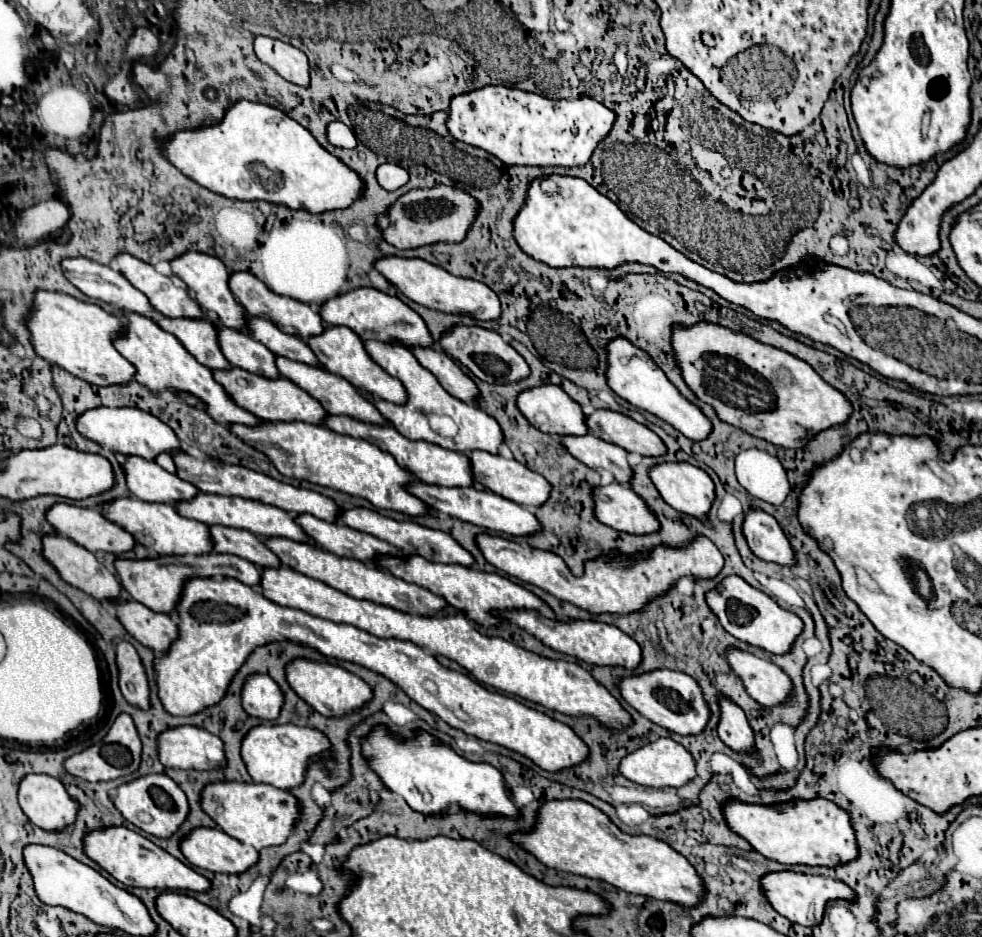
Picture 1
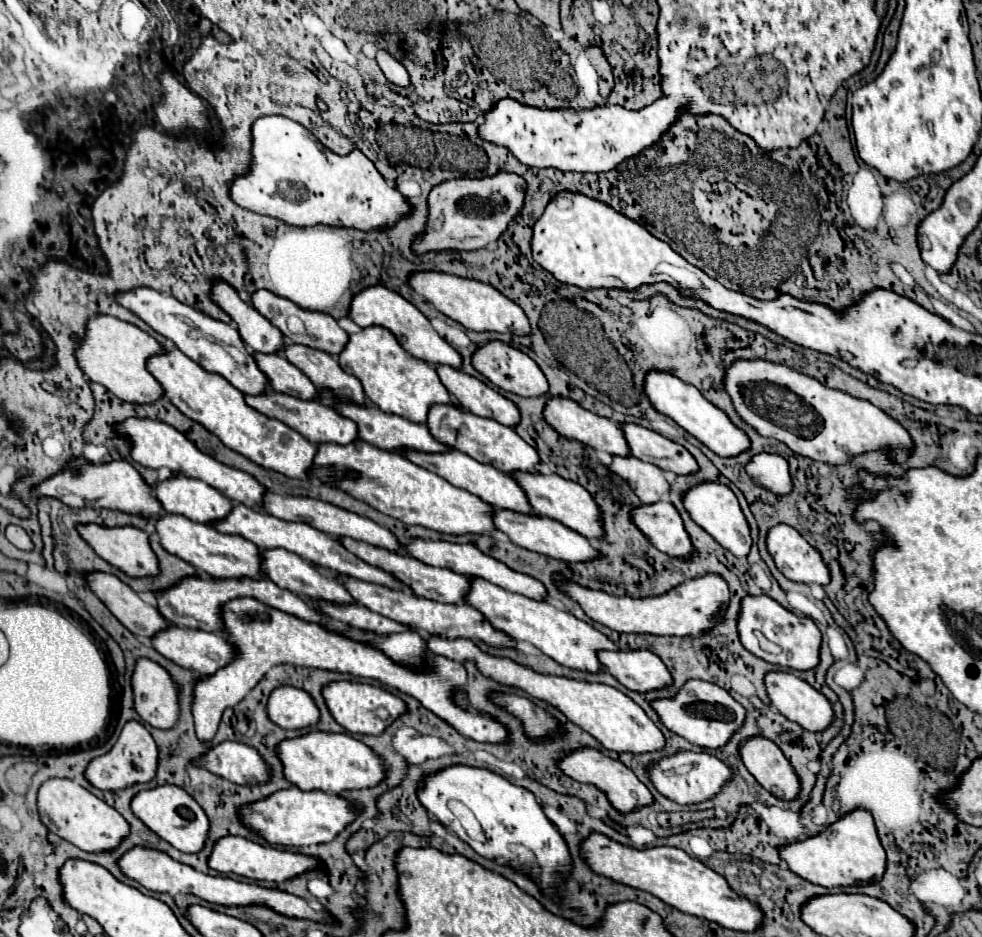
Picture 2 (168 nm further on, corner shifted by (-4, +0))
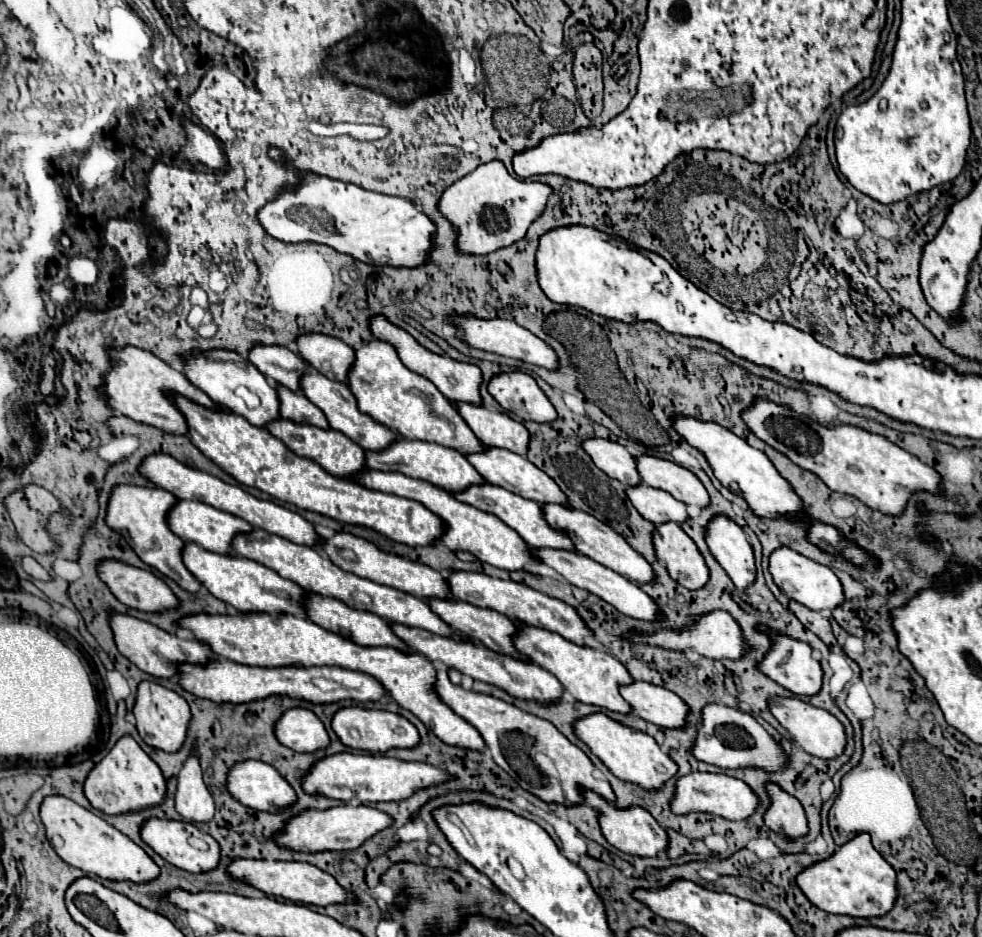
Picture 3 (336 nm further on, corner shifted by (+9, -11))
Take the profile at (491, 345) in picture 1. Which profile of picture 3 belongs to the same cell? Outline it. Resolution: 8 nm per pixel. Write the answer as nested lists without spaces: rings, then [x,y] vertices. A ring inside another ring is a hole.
[[[523,371],[493,375],[487,383],[487,391],[503,409],[515,413],[523,421],[547,423],[557,417],[555,407],[537,387],[535,379]]]

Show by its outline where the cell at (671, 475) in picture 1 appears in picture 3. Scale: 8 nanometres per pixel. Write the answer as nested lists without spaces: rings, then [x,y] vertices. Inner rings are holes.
[[[723,513],[713,515],[705,525],[705,543],[737,589],[743,591],[755,581],[753,549],[745,531],[735,521]]]

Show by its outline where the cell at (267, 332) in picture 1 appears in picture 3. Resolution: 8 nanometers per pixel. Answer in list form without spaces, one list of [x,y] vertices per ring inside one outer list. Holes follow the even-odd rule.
[[[303,373],[299,385],[301,385],[301,393],[303,393],[313,405],[317,405],[317,407],[325,413],[325,417],[327,417],[327,421],[329,421],[329,427],[335,429],[335,431],[345,433],[347,437],[351,437],[351,441],[355,441],[355,443],[361,445],[363,449],[375,449],[375,451],[379,451],[379,449],[385,449],[391,441],[395,441],[393,431],[389,431],[387,427],[383,427],[381,423],[373,421],[371,417],[367,417],[365,413],[361,413],[361,411],[357,409],[355,397],[351,395],[351,391],[347,389],[345,383],[341,383],[341,381],[331,381],[331,379],[327,379],[325,375],[321,375],[321,373]]]

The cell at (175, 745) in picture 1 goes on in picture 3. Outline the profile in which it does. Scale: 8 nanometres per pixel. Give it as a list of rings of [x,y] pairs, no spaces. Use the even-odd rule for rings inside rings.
[[[239,761],[229,767],[227,791],[239,803],[259,811],[279,811],[295,801],[291,785],[263,761]]]

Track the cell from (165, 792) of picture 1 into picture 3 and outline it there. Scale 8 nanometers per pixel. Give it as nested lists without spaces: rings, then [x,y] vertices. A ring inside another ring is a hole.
[[[151,817],[143,821],[141,825],[141,839],[155,851],[159,853],[167,863],[189,871],[189,873],[201,873],[217,867],[219,861],[219,843],[209,837],[205,831],[199,831],[193,823],[189,821],[175,821],[175,819],[157,819]]]

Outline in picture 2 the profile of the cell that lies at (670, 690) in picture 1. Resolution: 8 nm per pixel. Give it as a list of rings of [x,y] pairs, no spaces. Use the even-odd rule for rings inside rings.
[[[688,680],[674,700],[656,700],[652,706],[668,730],[700,748],[712,750],[726,746],[746,720],[746,708],[740,702],[736,702],[724,688],[702,680]]]

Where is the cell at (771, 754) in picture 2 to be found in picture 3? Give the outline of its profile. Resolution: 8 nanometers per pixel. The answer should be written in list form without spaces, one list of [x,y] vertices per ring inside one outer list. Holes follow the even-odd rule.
[[[767,781],[765,789],[771,799],[763,815],[765,825],[775,833],[783,833],[789,837],[803,837],[807,833],[807,819],[801,803],[773,781]]]

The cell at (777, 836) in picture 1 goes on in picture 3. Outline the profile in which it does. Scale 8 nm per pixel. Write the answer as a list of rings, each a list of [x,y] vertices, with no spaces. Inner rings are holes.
[[[867,833],[855,835],[823,861],[805,867],[797,877],[797,887],[819,909],[851,917],[877,917],[887,913],[895,903],[895,871],[875,851]]]

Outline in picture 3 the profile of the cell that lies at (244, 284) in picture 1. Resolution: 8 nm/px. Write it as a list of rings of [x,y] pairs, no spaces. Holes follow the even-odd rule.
[[[307,333],[297,337],[297,353],[319,373],[333,381],[347,381],[347,365],[355,359],[349,345],[343,345],[337,337],[327,337],[323,333]]]

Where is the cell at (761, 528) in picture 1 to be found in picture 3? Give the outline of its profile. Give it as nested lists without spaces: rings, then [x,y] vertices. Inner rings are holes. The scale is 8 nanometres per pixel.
[[[777,547],[771,555],[769,555],[769,571],[773,575],[775,585],[791,599],[795,599],[797,603],[821,611],[821,609],[833,609],[837,605],[843,603],[843,589],[839,579],[835,577],[835,573],[831,569],[827,569],[825,565],[815,563],[809,557],[803,557],[801,553],[789,549],[789,547]]]

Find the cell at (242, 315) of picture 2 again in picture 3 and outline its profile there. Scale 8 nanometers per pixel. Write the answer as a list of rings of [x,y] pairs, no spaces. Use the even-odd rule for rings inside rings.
[[[253,345],[247,359],[267,377],[291,391],[299,391],[299,377],[309,365],[291,349],[283,345]]]

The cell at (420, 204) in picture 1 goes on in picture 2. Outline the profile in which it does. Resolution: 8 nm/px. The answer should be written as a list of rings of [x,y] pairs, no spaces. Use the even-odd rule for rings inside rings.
[[[500,170],[500,174],[484,178],[454,178],[432,188],[428,196],[428,226],[412,244],[412,250],[424,254],[430,250],[478,250],[494,244],[508,228],[512,218],[524,206],[524,178]]]

